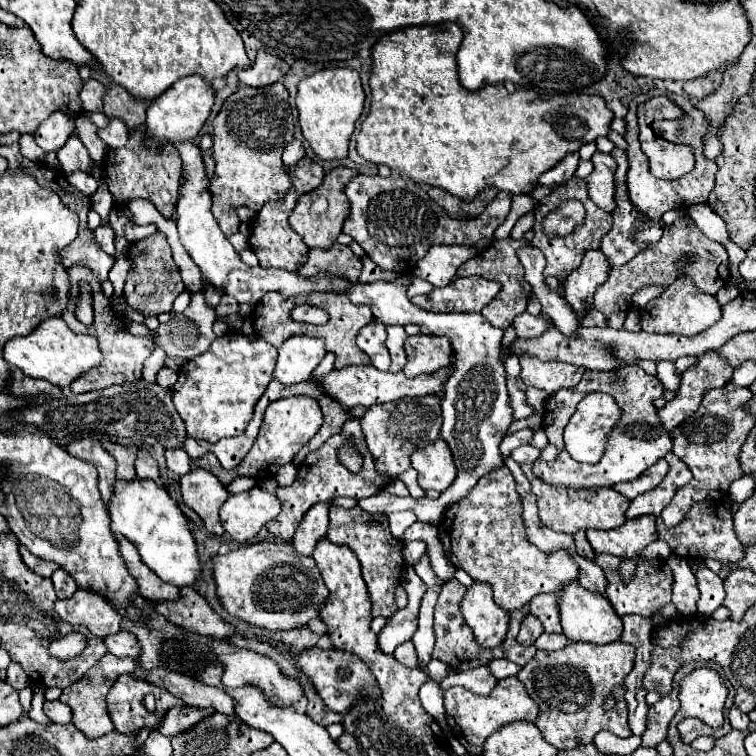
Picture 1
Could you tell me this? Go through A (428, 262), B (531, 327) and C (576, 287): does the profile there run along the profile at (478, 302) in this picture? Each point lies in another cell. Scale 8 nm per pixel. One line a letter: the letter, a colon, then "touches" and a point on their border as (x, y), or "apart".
A: touches (447, 284)
B: apart
C: apart

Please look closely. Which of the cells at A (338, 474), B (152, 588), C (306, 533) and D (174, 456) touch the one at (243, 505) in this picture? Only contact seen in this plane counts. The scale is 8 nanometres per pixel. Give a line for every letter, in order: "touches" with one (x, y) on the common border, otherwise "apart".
A: touches (278, 513)
B: apart
C: apart
D: apart

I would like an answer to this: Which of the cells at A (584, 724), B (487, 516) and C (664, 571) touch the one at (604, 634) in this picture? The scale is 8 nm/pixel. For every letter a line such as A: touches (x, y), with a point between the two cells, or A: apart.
A: touches (594, 643)
B: touches (567, 584)
C: touches (612, 606)

